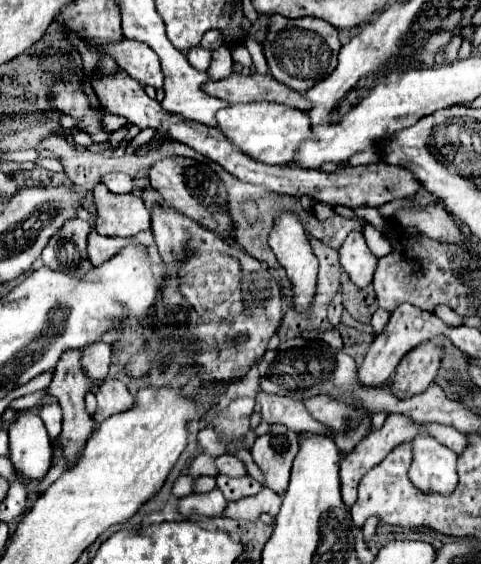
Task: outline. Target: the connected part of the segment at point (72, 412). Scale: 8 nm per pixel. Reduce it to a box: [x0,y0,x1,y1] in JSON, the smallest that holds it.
[46,349,94,467]

